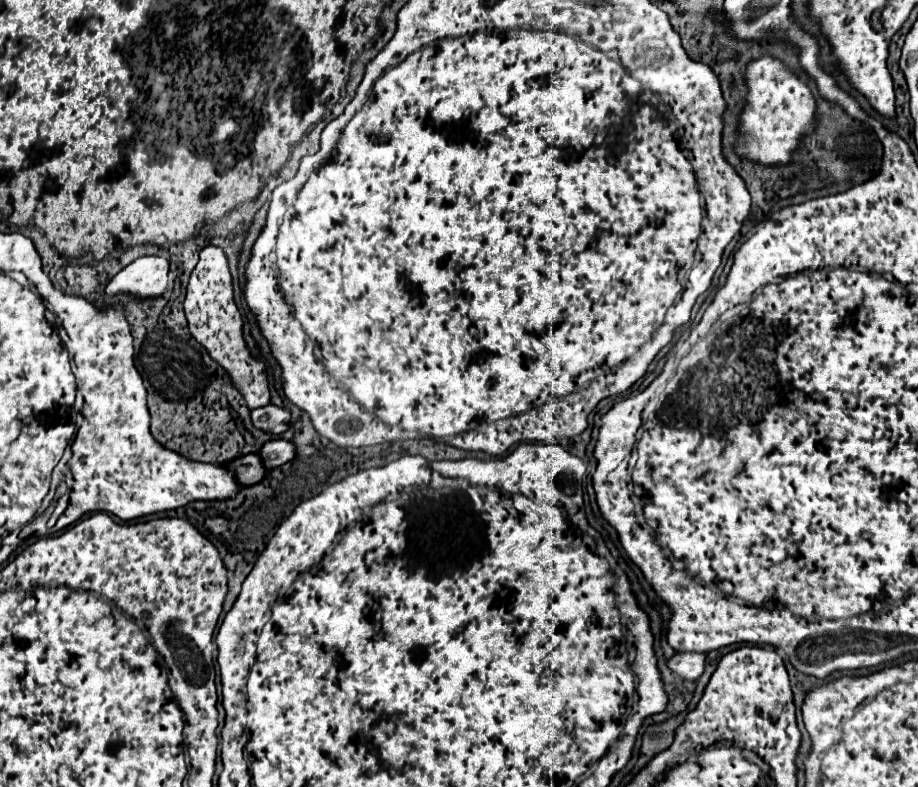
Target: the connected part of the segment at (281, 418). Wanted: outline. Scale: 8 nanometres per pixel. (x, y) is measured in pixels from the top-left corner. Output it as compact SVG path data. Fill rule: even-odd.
M268 404L252 410L252 422L256 428L268 434L284 434L290 428L290 412L286 408Z

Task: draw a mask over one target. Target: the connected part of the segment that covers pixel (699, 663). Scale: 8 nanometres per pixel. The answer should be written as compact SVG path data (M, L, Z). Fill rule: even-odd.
M682 652L682 654L674 654L668 660L670 670L686 680L698 680L704 672L704 664L706 664L704 652Z

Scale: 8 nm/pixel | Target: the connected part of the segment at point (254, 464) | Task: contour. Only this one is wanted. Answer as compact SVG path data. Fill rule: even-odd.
M248 454L248 456L240 458L240 460L234 460L232 464L228 464L228 468L232 468L236 472L236 478L244 486L258 484L268 474L268 468L262 464L262 458L258 454Z

